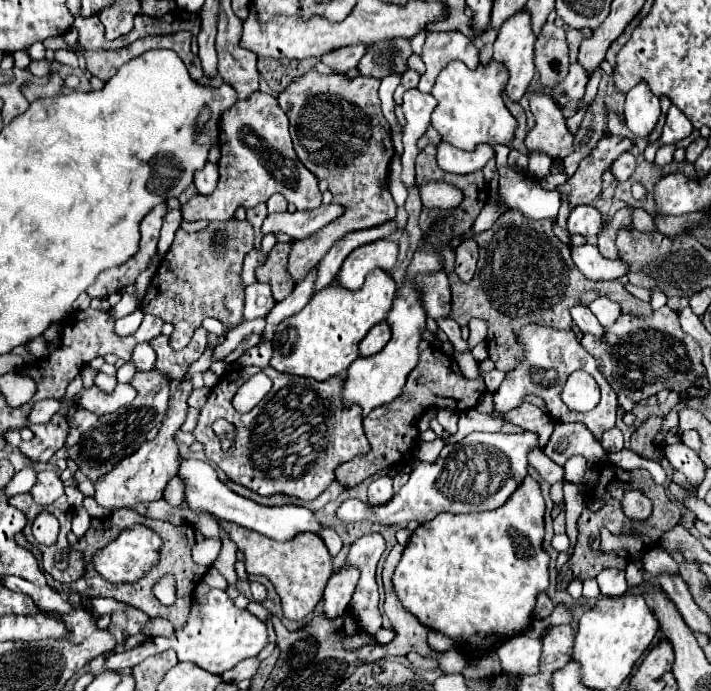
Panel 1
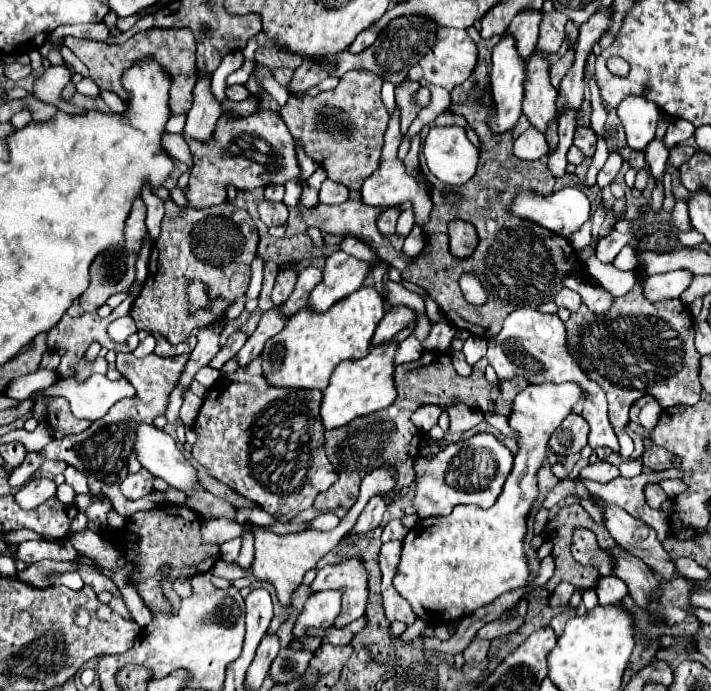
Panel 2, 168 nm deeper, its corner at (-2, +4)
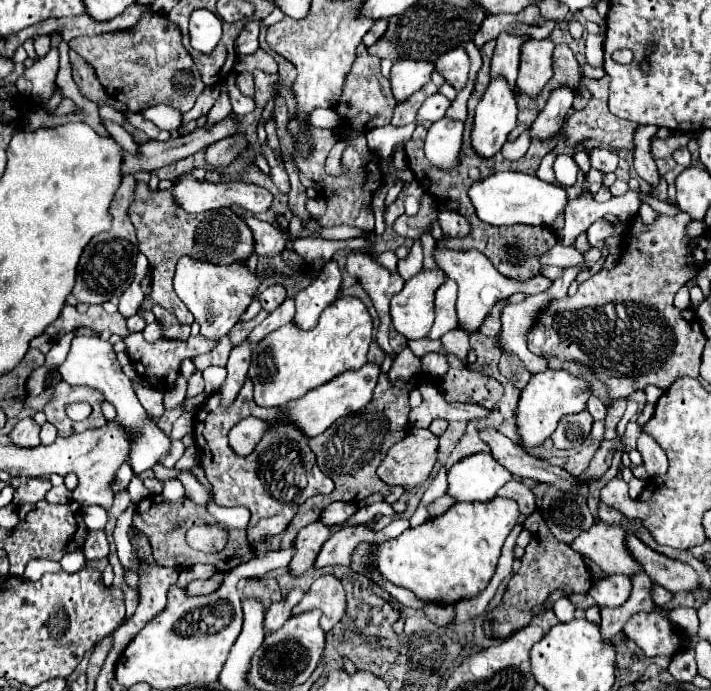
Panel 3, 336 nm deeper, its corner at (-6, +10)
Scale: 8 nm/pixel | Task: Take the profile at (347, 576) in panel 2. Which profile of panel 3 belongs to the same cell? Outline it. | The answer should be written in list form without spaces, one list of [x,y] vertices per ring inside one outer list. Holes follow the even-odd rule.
[[[334,576],[318,578],[310,586],[310,590],[302,598],[302,602],[292,610],[292,616],[298,616],[298,614],[310,612],[310,610],[322,612],[320,628],[324,632],[328,632],[346,612],[346,596],[344,596],[342,582]]]

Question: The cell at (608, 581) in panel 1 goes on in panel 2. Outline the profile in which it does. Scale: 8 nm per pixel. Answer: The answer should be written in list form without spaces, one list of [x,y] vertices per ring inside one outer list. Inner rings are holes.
[[[604,576],[598,586],[596,586],[596,594],[598,594],[598,600],[602,606],[606,604],[616,604],[622,600],[622,596],[628,594],[628,588],[626,584],[620,580],[620,578],[614,578],[614,576]]]

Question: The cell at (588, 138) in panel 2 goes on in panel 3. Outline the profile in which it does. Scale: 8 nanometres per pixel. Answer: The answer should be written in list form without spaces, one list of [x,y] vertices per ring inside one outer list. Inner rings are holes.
[[[598,148],[598,150],[590,152],[590,162],[592,162],[592,168],[600,170],[602,174],[608,174],[608,172],[616,170],[618,154],[612,150],[606,150],[606,148]]]

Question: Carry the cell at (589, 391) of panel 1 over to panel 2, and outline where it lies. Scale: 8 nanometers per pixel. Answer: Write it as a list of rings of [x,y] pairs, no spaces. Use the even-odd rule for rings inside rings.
[[[544,382],[540,386],[530,384],[526,390],[522,390],[516,400],[510,418],[510,426],[520,434],[518,440],[518,454],[514,456],[514,468],[504,484],[504,490],[496,504],[488,510],[480,506],[456,506],[452,514],[438,516],[438,518],[422,518],[416,522],[414,528],[404,538],[402,546],[402,560],[398,564],[398,572],[394,576],[394,588],[402,598],[406,598],[414,610],[414,614],[428,624],[436,622],[458,622],[478,608],[492,604],[498,596],[504,592],[524,588],[530,580],[530,568],[526,558],[526,546],[524,538],[528,532],[528,514],[536,502],[538,496],[538,470],[544,464],[546,458],[546,446],[550,434],[560,426],[560,422],[570,414],[572,406],[584,396],[582,388],[574,382],[564,384],[550,384]]]

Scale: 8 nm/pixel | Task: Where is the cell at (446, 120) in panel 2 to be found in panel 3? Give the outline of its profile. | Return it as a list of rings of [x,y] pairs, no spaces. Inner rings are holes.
[[[436,92],[432,98],[428,96],[428,100],[424,100],[424,104],[420,106],[420,110],[416,114],[414,124],[422,124],[424,120],[436,122],[436,120],[444,118],[444,114],[446,114],[448,108],[450,108],[450,100],[446,96],[442,96],[440,92]]]

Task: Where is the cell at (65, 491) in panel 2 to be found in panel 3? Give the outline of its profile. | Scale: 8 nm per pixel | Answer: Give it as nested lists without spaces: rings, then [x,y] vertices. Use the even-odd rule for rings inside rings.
[[[56,486],[46,494],[46,500],[50,504],[66,504],[70,502],[70,492],[66,490],[66,486]]]

